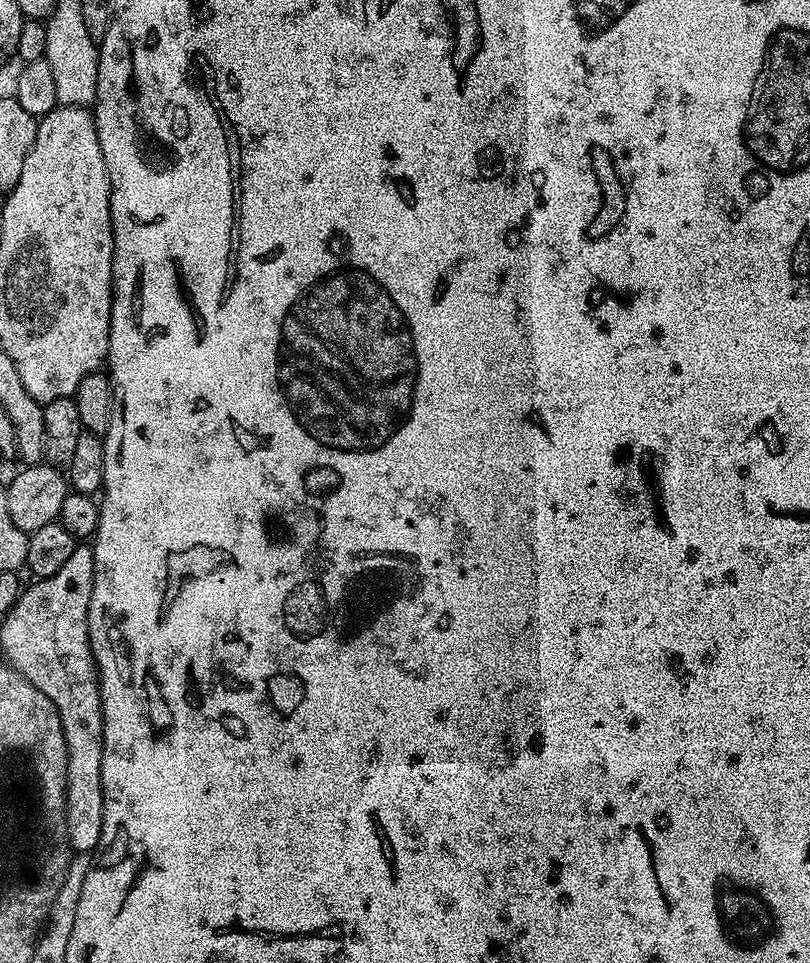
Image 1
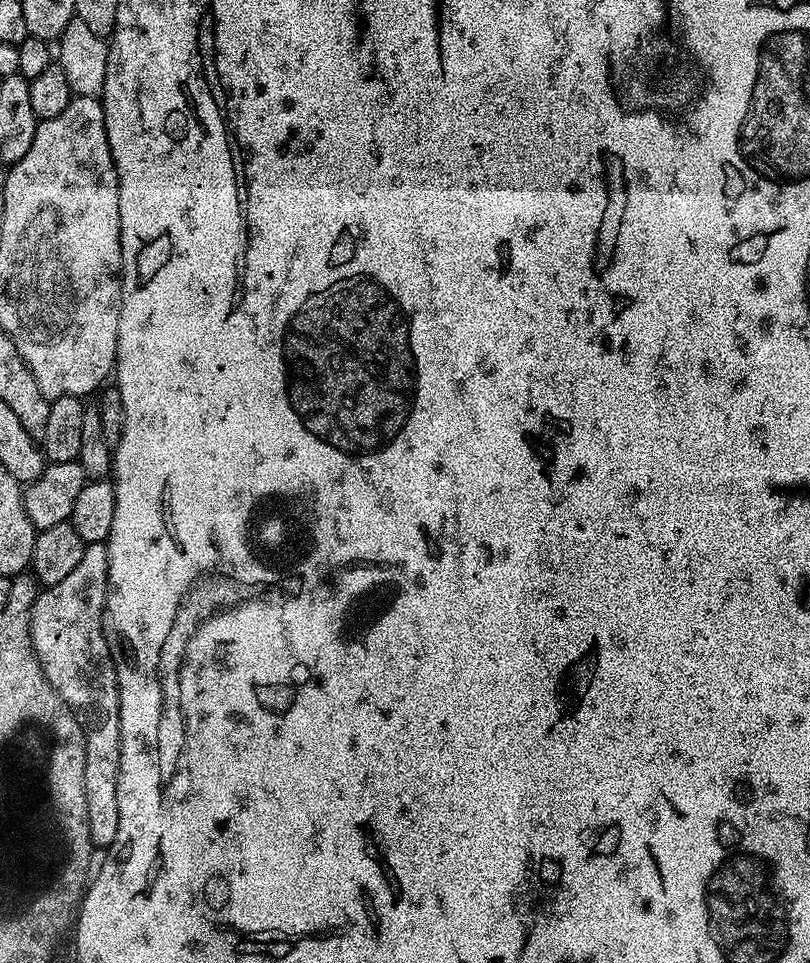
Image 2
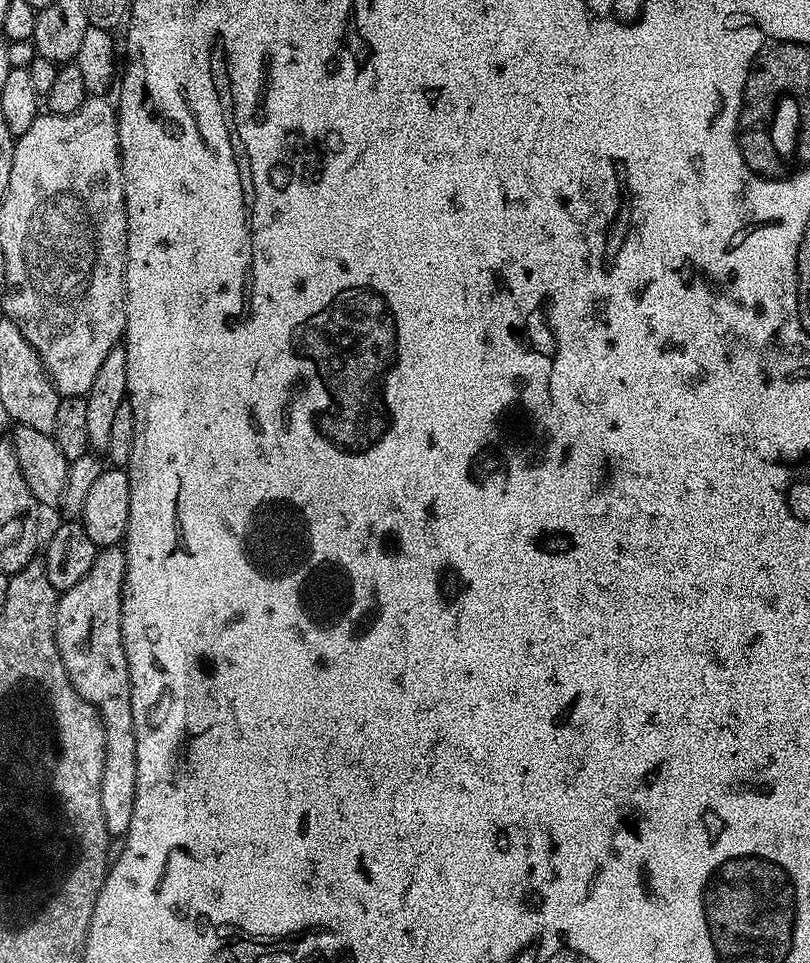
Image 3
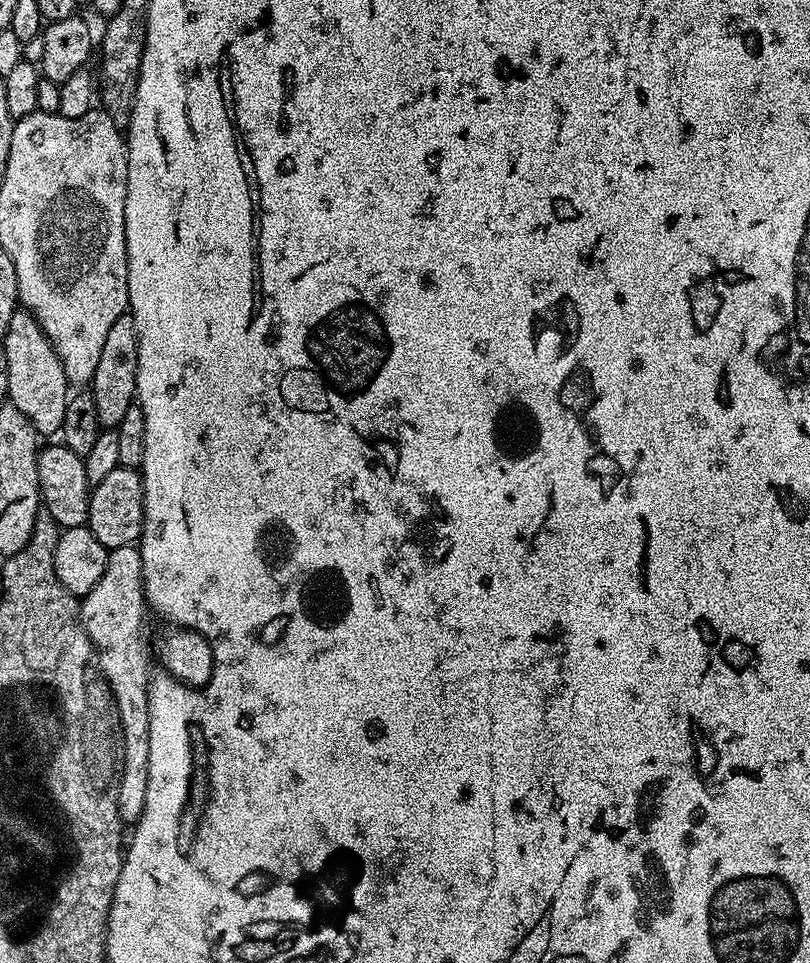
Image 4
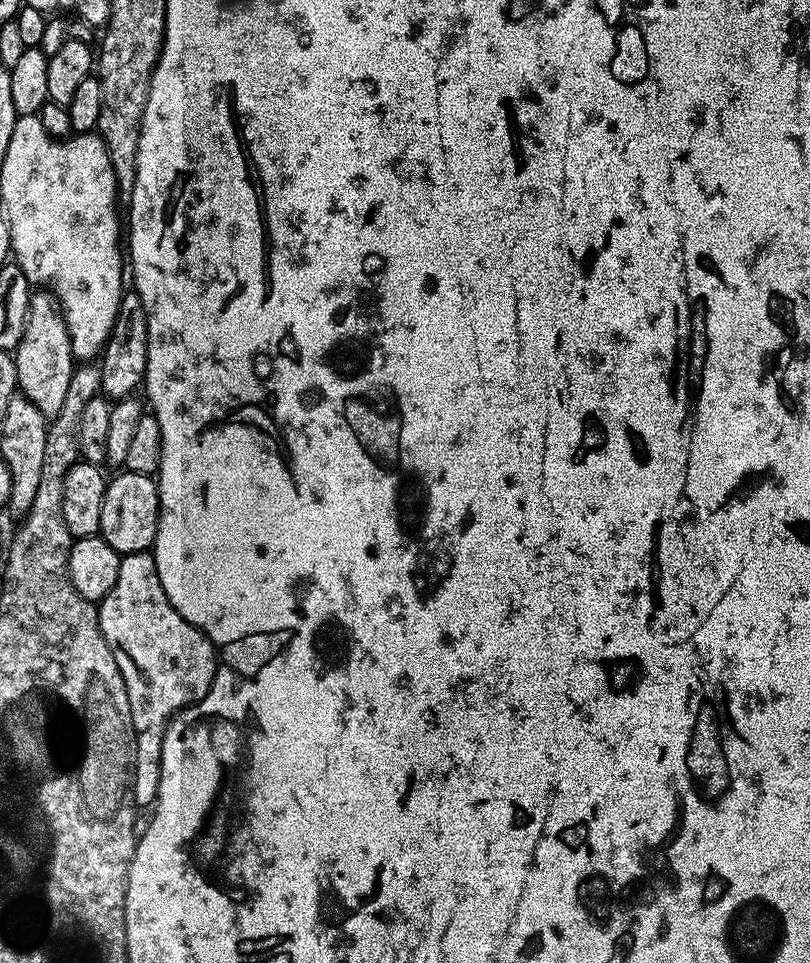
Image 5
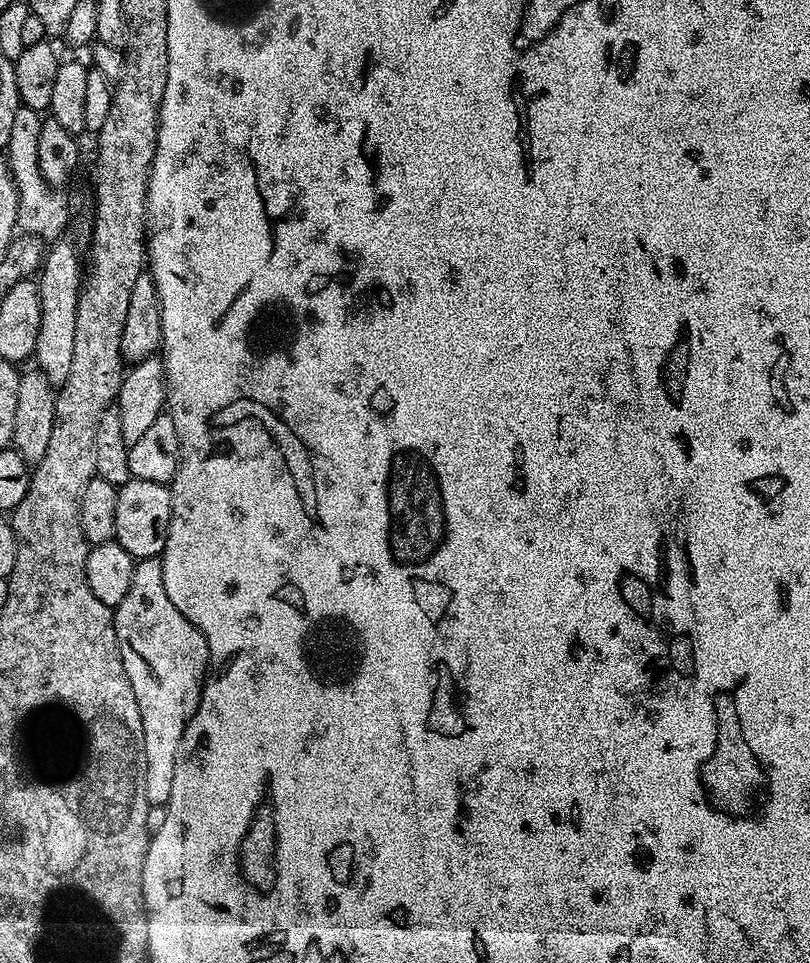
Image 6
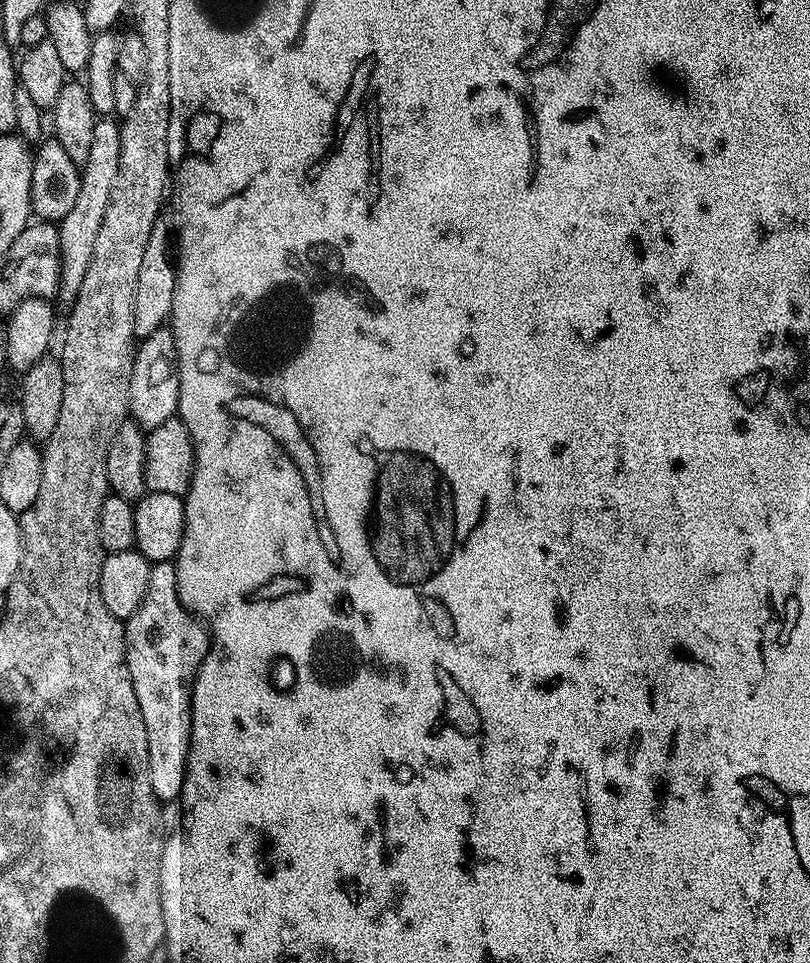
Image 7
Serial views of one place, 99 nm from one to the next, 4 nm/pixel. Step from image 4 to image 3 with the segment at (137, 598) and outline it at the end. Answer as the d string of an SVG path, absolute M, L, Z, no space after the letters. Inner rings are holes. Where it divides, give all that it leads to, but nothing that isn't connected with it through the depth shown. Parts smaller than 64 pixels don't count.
M123 547L102 548L97 551L94 566L86 570L86 578L70 586L70 590L59 593L56 602L56 649L60 651L60 661L66 666L74 690L86 702L94 705L100 714L100 722L106 734L106 758L100 783L100 809L104 815L104 829L109 837L123 838L130 830L130 818L134 818L134 798L136 797L136 731L132 713L132 683L126 662L126 650L122 642L122 602L120 593L124 590L126 574L126 554Z

